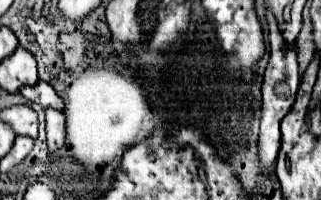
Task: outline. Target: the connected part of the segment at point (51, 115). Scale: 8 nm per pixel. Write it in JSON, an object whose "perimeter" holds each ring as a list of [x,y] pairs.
{"perimeter":[[[46,109],[46,139],[48,139],[48,151],[54,153],[64,145],[66,137],[66,125],[64,125],[64,113],[56,109]]]}

